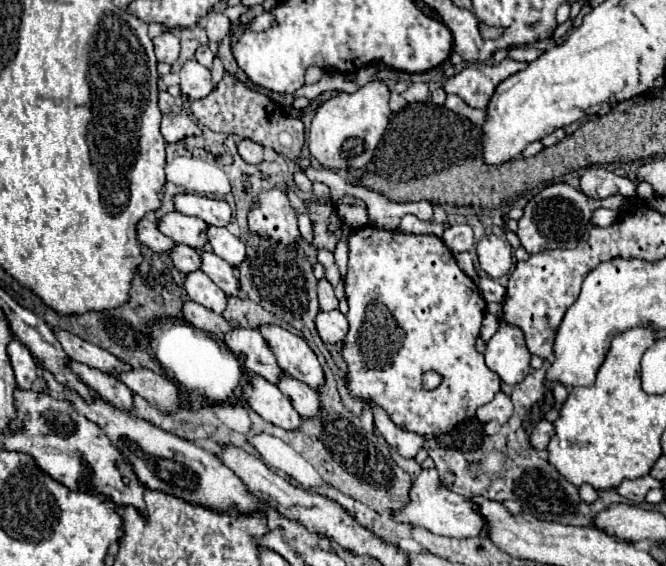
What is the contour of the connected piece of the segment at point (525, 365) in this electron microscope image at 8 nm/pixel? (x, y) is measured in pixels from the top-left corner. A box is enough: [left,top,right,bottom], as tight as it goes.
[484,322,530,386]

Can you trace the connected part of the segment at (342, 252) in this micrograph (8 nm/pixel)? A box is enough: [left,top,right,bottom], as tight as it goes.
[334,238,348,278]

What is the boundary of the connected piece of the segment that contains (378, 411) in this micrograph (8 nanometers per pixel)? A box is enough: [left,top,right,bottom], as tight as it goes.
[366,400,424,458]

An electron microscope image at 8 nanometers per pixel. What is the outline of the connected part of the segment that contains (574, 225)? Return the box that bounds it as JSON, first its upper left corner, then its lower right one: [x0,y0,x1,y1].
[518,182,624,254]

